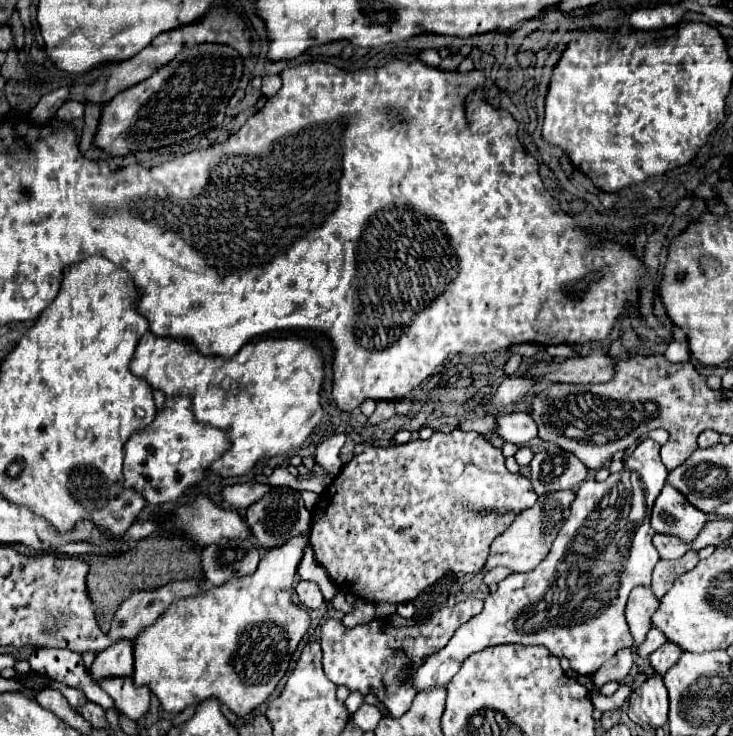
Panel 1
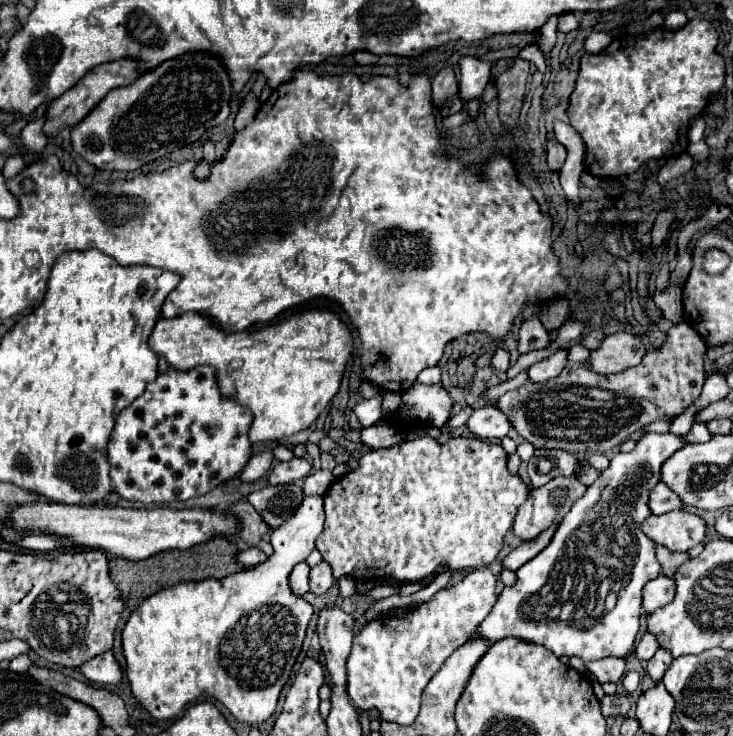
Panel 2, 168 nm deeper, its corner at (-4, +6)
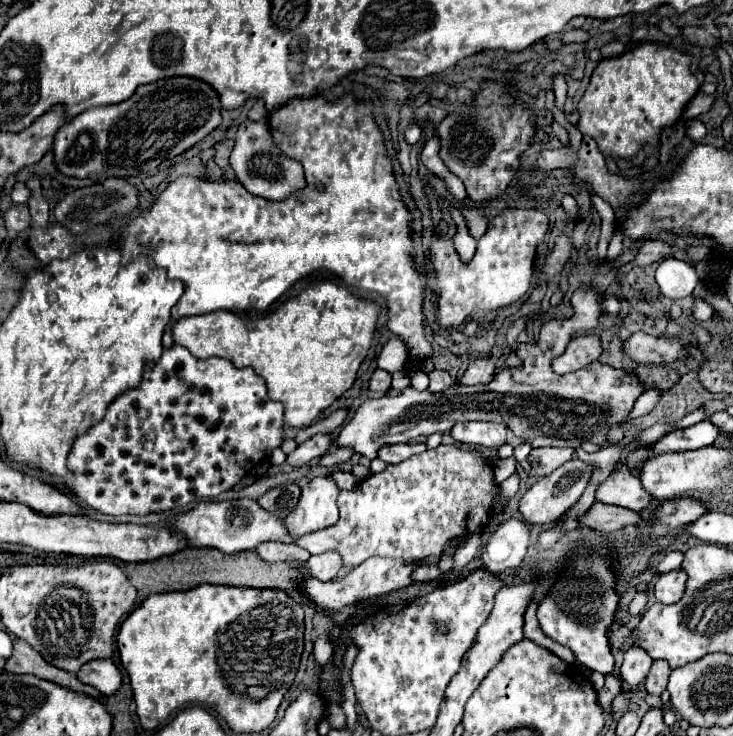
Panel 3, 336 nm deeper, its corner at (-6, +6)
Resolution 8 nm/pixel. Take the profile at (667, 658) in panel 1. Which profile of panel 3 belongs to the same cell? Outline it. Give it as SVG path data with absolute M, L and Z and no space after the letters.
M654 661L652 669L644 681L644 689L648 695L662 695L666 691L668 685L668 677L670 677L670 667L664 661Z

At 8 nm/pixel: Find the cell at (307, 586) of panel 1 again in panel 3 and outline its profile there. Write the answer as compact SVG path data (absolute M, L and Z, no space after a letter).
M328 551L328 553L320 553L320 555L312 555L306 563L308 571L312 577L320 579L320 581L330 581L338 575L338 571L342 569L342 557L336 551Z

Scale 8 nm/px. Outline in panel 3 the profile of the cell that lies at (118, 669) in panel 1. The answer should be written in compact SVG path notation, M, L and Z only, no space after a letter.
M96 659L92 663L86 663L84 667L80 667L76 677L82 683L100 691L104 697L110 697L122 685L122 675L116 669L116 665L112 663L112 659L102 659L102 661Z

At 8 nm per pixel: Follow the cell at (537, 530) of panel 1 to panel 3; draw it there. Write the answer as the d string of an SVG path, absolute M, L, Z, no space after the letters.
M572 457L570 461L566 461L564 465L560 465L556 471L552 471L550 475L546 477L540 477L526 493L524 497L520 499L520 511L522 511L522 517L526 523L534 523L534 525L548 525L548 523L554 523L562 513L566 513L568 509L572 509L580 495L584 493L588 481L590 481L590 475L592 475L592 465L578 459L578 457Z

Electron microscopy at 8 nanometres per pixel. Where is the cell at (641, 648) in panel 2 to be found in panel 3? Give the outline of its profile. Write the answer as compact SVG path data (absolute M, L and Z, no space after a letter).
M632 647L624 653L624 663L622 663L620 675L630 687L636 687L646 679L650 665L652 665L652 659L648 659L648 653Z

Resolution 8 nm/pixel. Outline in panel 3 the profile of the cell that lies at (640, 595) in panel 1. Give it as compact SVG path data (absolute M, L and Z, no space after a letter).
M678 567L666 575L660 575L660 579L654 585L656 601L668 603L668 605L680 601L684 591L686 591L686 581L688 581L688 575L682 567Z

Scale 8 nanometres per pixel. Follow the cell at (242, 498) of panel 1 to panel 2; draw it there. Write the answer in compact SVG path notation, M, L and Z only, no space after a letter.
M292 459L286 463L278 463L270 475L268 475L268 485L282 485L282 483L292 483L296 479L304 479L310 475L310 463L306 459Z

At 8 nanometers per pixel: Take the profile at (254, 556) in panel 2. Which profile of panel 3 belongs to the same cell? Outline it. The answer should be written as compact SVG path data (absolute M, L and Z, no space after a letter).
M262 543L260 547L256 547L258 555L264 559L264 561L308 561L310 553L304 551L302 547L292 547L292 545L286 545L286 543Z

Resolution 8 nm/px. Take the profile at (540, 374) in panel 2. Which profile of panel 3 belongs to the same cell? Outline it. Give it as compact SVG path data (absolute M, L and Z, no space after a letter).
M574 335L566 345L564 355L552 361L552 369L556 375L566 375L576 369L582 369L594 363L602 353L602 343L598 335Z

